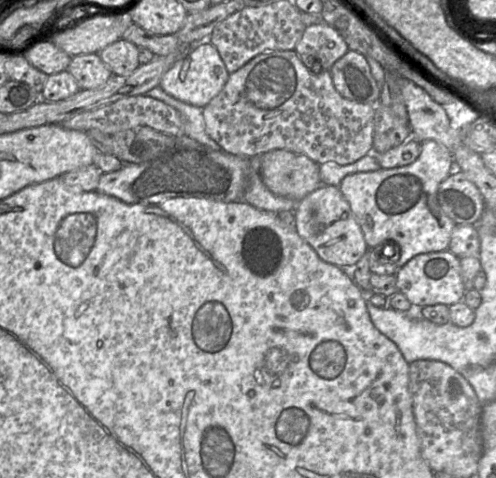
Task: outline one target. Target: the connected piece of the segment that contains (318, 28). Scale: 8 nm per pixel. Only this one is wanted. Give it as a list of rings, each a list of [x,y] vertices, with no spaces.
[[[321,22],[306,26],[294,50],[311,72],[320,73],[330,71],[349,47],[334,27]]]

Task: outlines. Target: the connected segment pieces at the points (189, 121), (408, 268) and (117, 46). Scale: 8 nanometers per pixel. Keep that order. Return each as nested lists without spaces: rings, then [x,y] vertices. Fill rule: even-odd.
[[[157,86],[146,93],[147,96],[158,99],[176,109],[182,117],[184,134],[202,145],[216,151],[223,151],[206,132],[203,108],[182,102],[167,94],[160,86]]]
[[[449,250],[419,254],[401,267],[396,275],[398,292],[401,292],[414,309],[444,304],[451,306],[460,301],[466,293],[461,276],[460,258]]]
[[[125,39],[108,45],[99,56],[114,75],[130,75],[140,66],[139,48]]]

